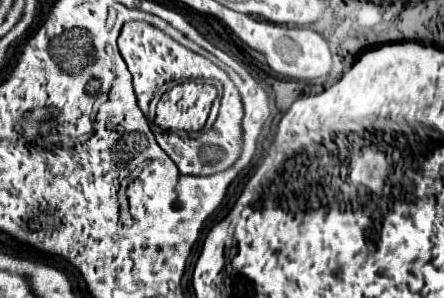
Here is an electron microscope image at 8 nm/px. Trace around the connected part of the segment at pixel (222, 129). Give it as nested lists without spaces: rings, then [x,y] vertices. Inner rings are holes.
[[[132,21],[122,27],[122,33],[118,37],[118,49],[128,65],[128,71],[132,73],[133,88],[140,109],[149,109],[150,101],[154,99],[154,93],[158,91],[158,87],[168,83],[168,89],[164,91],[165,95],[157,104],[152,127],[154,127],[154,137],[158,145],[176,163],[180,173],[212,175],[212,173],[228,169],[240,153],[240,133],[242,133],[240,129],[242,101],[230,77],[208,59],[188,51],[186,47],[170,39],[160,29],[142,21]],[[194,77],[210,77],[210,79],[194,79]],[[215,100],[220,101],[218,119],[214,121],[210,131],[196,133],[205,126]]]

